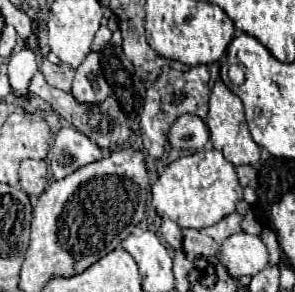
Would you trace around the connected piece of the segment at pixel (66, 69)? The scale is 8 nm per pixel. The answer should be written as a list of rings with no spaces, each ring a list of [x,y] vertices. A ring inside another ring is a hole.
[[[45,58],[39,66],[39,72],[45,76],[49,86],[59,88],[63,92],[71,92],[71,82],[73,82],[73,76],[75,76],[75,70],[71,66],[57,66],[57,64],[51,64]]]

